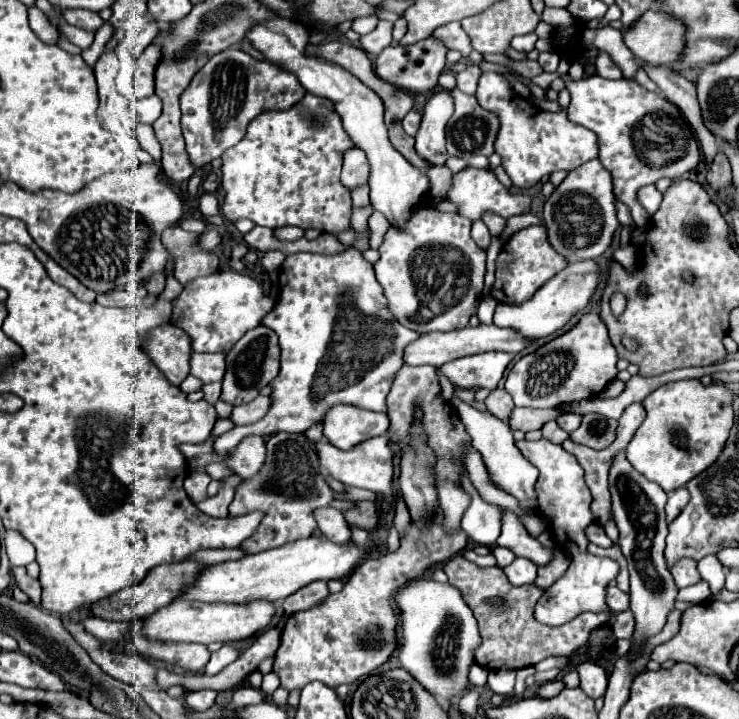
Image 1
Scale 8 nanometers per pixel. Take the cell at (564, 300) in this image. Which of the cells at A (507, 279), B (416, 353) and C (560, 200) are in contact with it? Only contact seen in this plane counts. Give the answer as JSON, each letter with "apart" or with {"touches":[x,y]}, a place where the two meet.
{"A":{"touches":[535,291]},"B":{"touches":[513,330]},"C":{"touches":[581,260]}}

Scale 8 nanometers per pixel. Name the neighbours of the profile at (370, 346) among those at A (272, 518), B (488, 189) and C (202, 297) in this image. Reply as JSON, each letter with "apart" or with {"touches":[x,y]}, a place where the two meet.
{"A":{"touches":[285,432]},"B":"apart","C":{"touches":[266,313]}}

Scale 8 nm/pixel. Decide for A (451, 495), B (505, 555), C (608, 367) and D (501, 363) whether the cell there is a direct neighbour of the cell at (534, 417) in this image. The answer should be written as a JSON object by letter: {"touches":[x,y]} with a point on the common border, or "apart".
{"A":"apart","B":"apart","C":{"touches":[538,408]},"D":"apart"}

